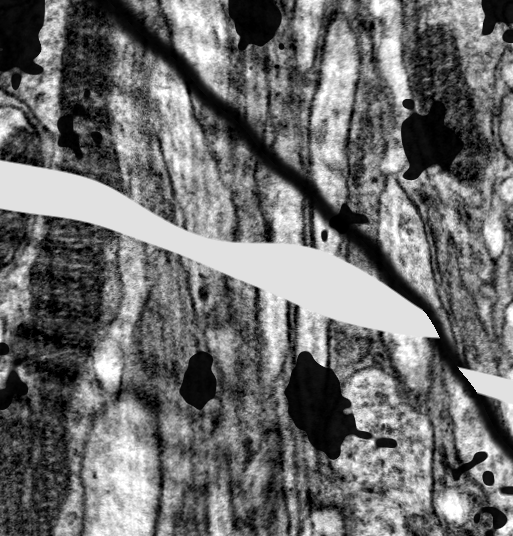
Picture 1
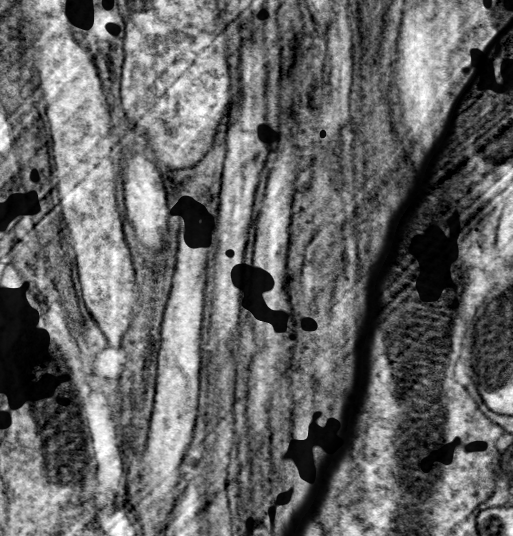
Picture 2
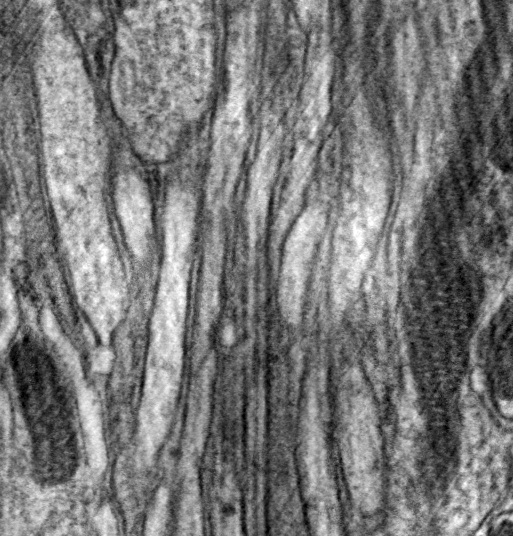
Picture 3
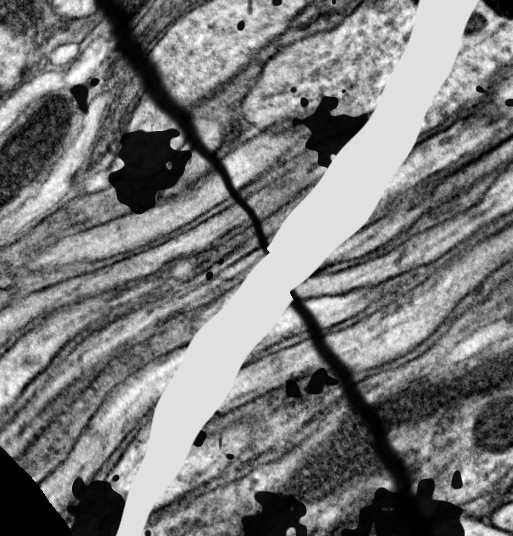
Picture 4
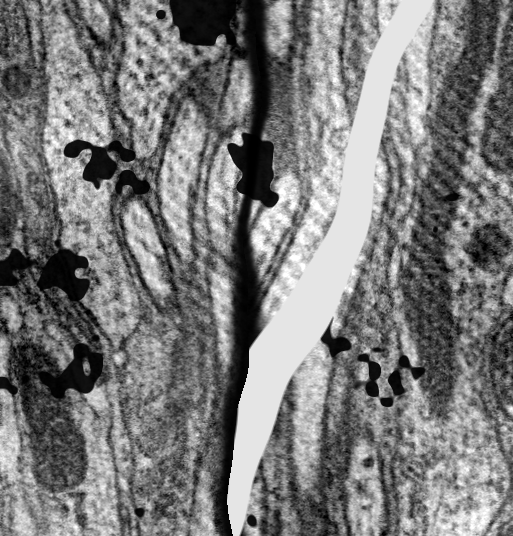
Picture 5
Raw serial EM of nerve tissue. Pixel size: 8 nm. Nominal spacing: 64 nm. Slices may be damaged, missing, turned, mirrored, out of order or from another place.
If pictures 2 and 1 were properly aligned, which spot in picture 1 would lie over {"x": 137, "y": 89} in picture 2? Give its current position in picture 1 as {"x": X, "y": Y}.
{"x": 417, "y": 436}

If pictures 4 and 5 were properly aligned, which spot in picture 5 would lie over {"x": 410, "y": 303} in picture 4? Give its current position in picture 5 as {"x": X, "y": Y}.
{"x": 322, "y": 148}

